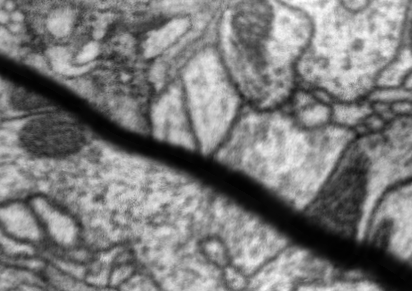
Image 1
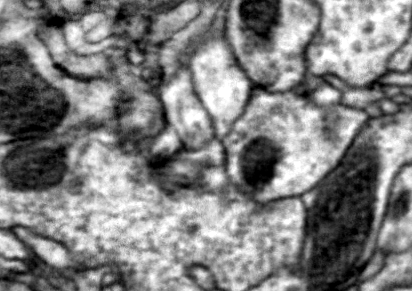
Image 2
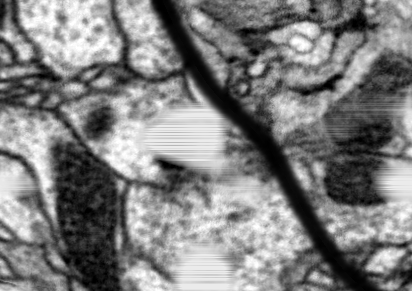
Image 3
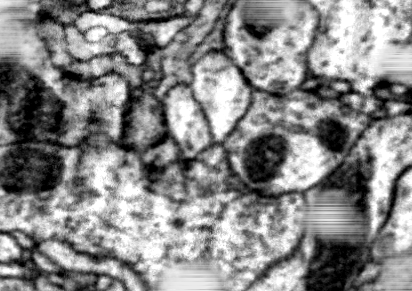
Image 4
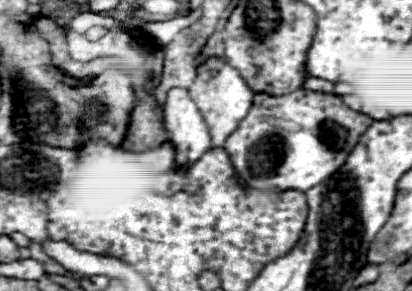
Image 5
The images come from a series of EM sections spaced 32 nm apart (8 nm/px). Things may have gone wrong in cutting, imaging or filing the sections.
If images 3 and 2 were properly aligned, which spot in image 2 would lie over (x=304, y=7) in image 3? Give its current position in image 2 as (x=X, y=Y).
(x=94, y=0)

